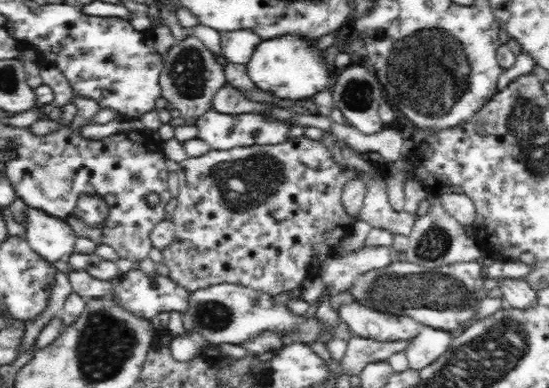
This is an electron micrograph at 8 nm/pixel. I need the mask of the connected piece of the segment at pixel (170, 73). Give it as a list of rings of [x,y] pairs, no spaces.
[[[189,35],[179,41],[163,55],[164,67],[160,74],[159,84],[163,98],[168,101],[169,108],[179,110],[179,117],[189,126],[196,126],[197,119],[211,110],[213,95],[223,86],[227,86],[224,67],[217,62],[216,55],[205,48],[205,44],[197,36]]]

